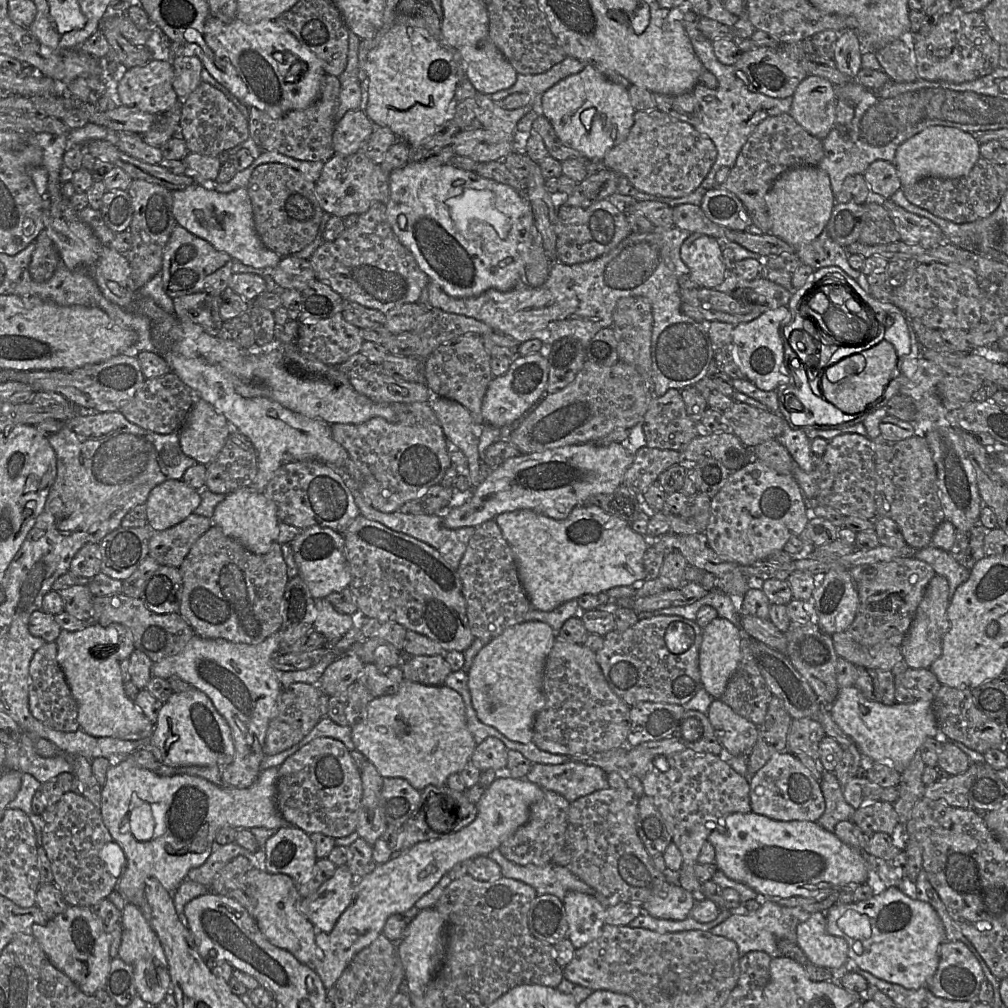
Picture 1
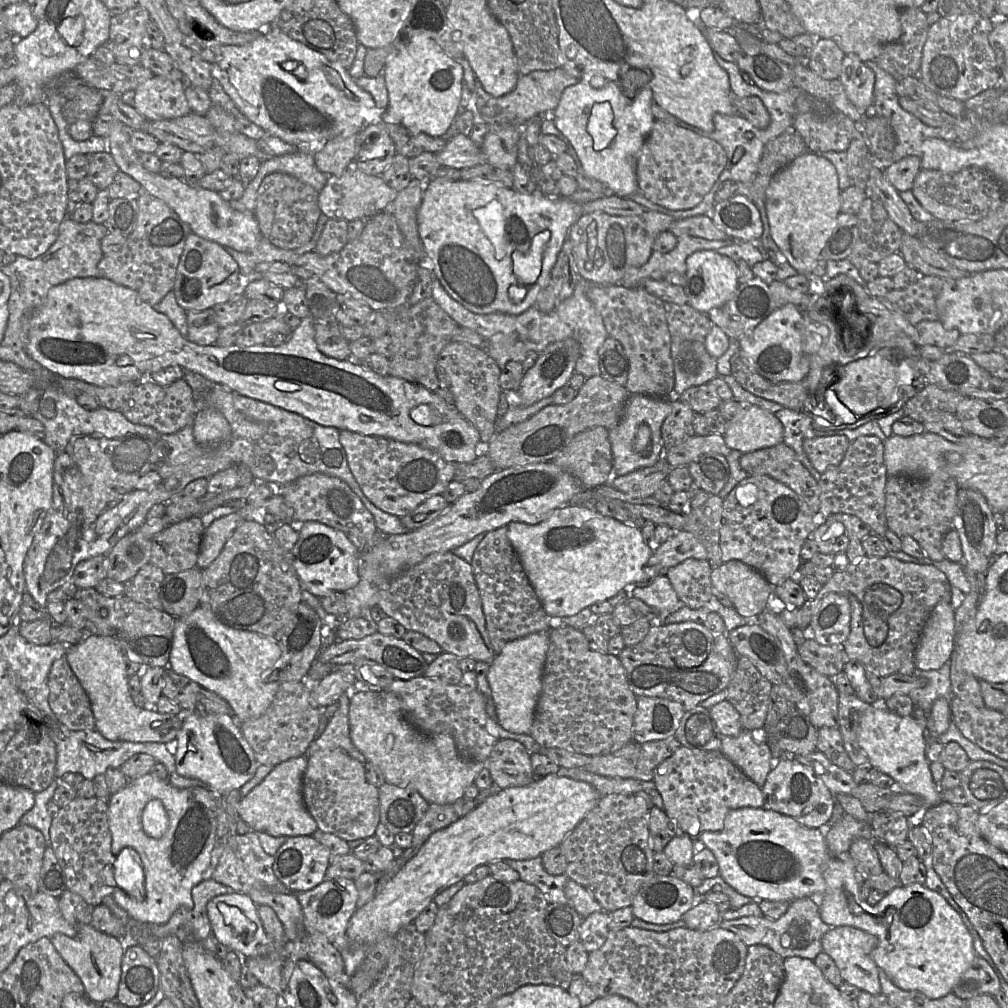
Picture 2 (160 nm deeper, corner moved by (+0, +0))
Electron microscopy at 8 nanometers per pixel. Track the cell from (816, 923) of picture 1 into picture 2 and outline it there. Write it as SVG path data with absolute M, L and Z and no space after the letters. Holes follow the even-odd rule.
M850 926L832 927L822 938L822 952L828 954L837 965L845 982L858 987L872 996L881 994L879 968L871 957L877 938Z

